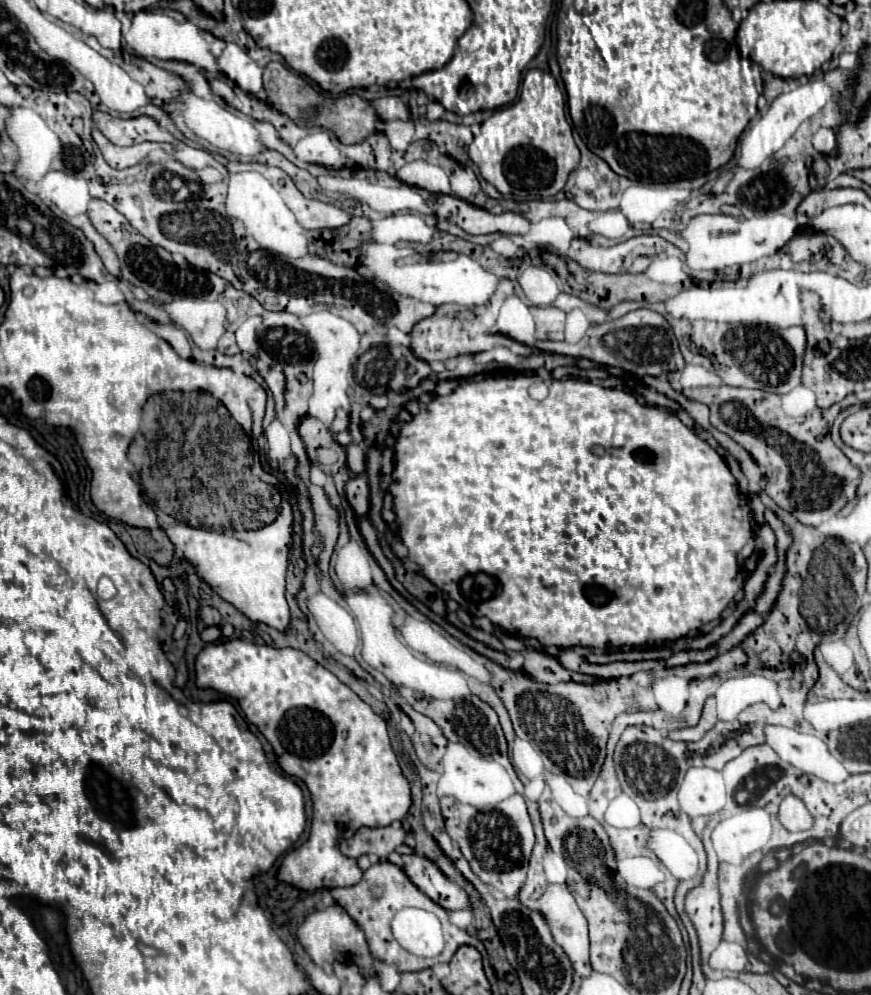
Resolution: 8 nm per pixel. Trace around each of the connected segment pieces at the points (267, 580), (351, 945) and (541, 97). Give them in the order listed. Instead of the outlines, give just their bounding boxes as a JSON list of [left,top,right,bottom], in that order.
[[165,500,292,630],[296,904,374,978],[468,70,580,200]]

